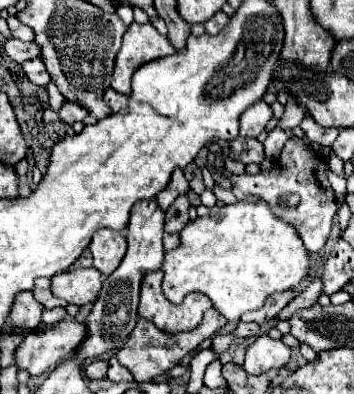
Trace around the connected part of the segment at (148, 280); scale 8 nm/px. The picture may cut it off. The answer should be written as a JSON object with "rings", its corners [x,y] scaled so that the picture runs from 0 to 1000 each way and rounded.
{"rings":[[[460,685],[415,690],[404,701],[393,802],[432,812],[432,822],[466,843],[523,843],[568,822],[573,792],[596,782],[596,761],[568,741],[540,741],[511,772],[477,772],[455,736]]]}

